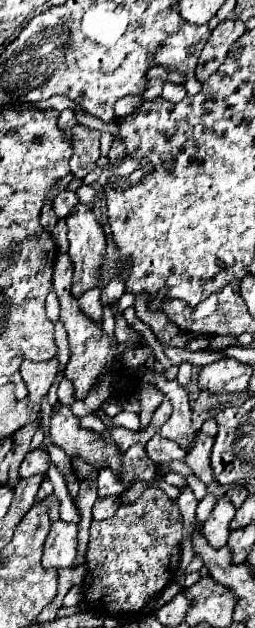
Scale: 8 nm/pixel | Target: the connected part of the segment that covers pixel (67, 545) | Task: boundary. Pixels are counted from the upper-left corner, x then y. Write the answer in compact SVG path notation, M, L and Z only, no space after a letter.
M46 539L42 567L46 569L62 569L72 567L76 559L78 539Z

